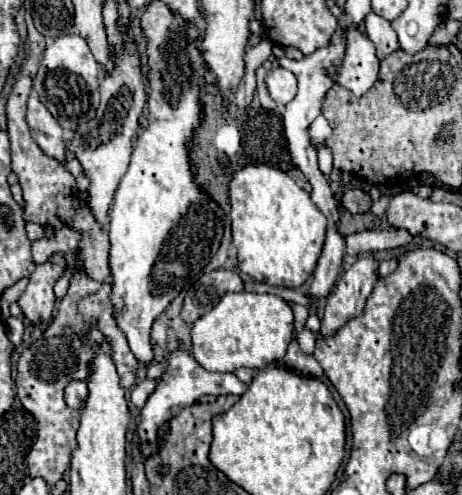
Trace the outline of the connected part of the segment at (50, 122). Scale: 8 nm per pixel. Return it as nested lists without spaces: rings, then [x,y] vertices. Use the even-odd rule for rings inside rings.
[[[35,93],[29,97],[27,103],[27,123],[41,151],[57,161],[65,161],[67,147],[63,141],[63,129],[61,125],[57,125],[55,117],[45,109],[45,105],[39,101]]]

